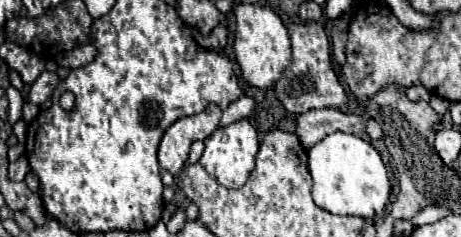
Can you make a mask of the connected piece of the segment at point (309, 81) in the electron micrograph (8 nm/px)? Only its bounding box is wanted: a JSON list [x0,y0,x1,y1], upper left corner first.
[275,23,347,115]

